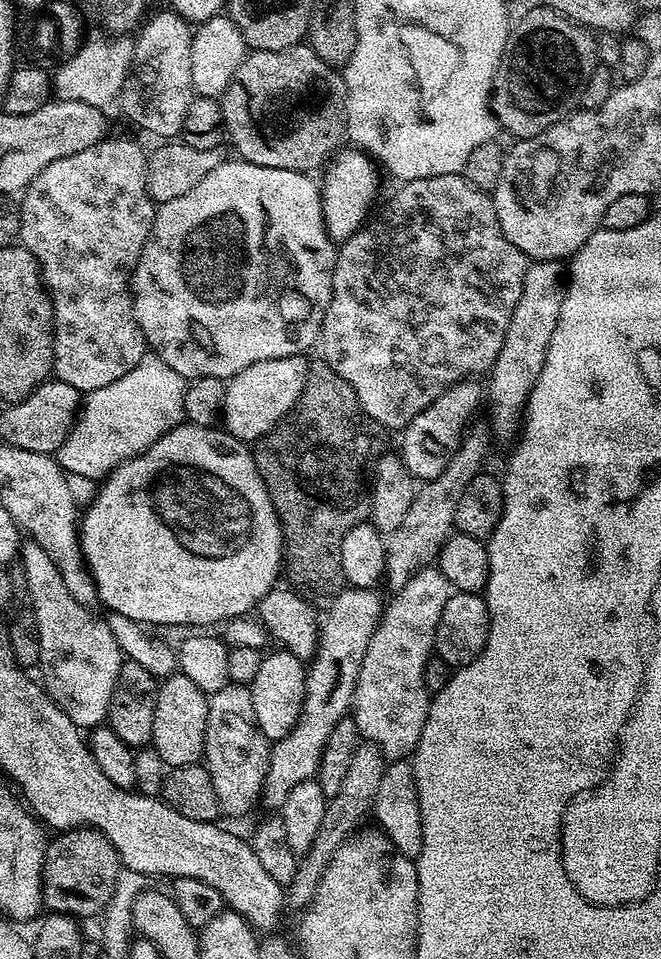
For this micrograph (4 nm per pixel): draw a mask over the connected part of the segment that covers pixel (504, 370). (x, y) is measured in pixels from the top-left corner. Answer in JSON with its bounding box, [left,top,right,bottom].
[490,260,566,441]

